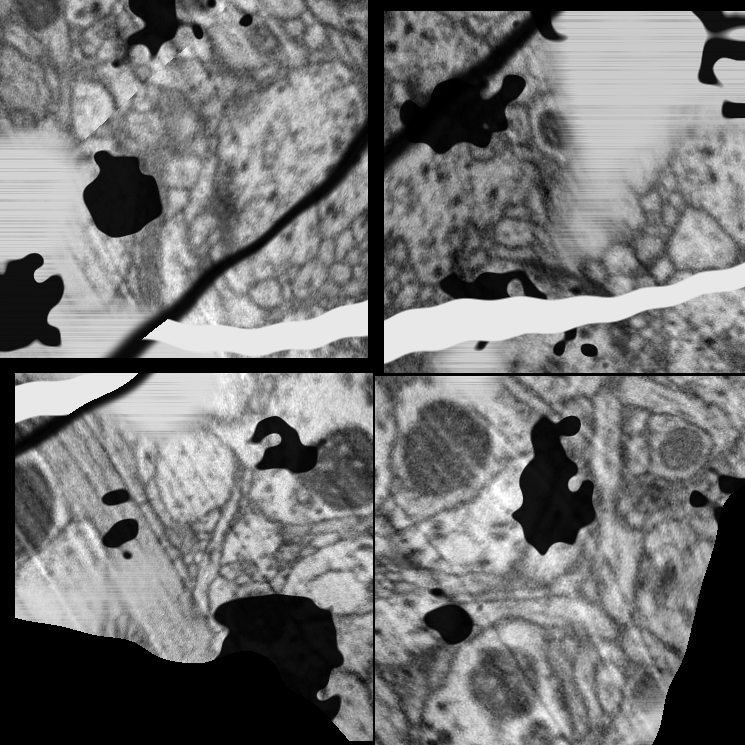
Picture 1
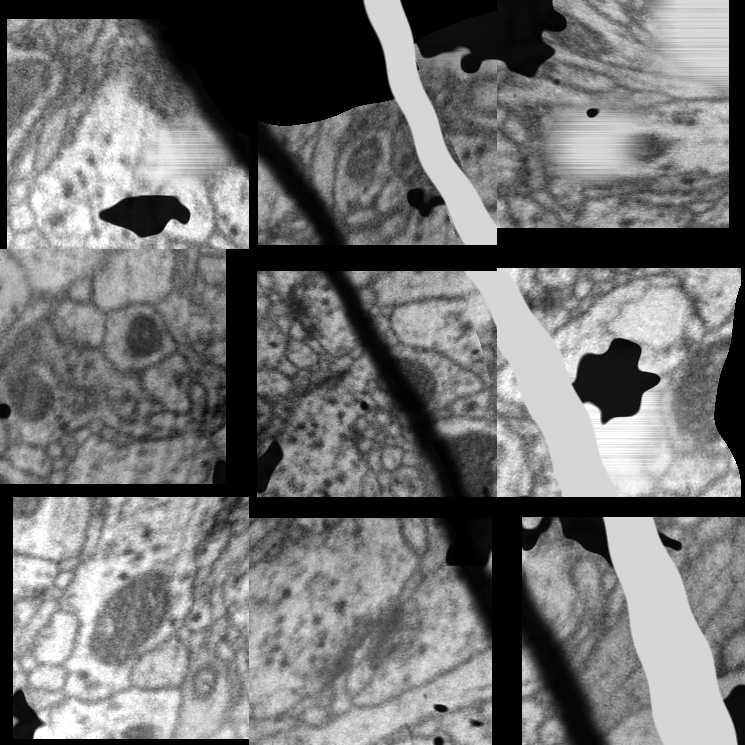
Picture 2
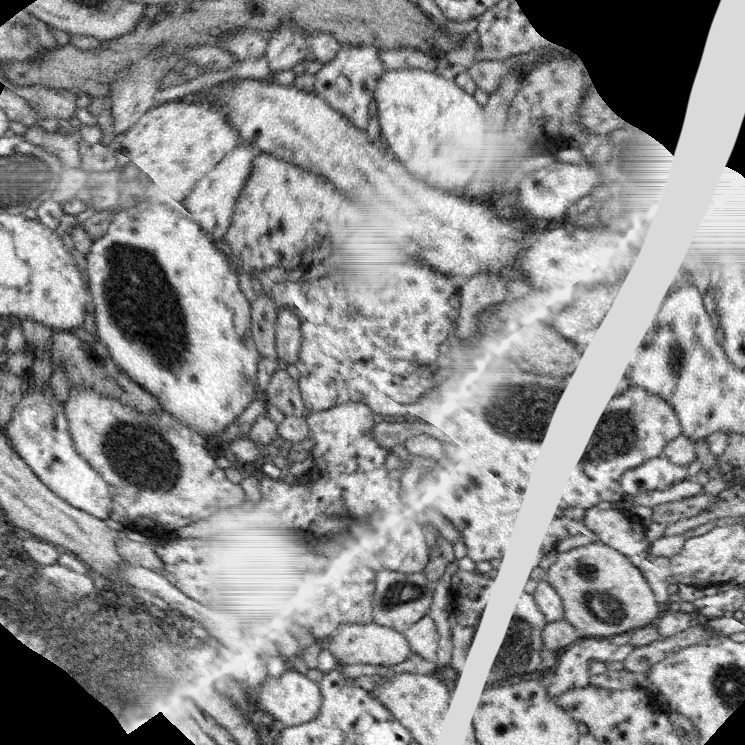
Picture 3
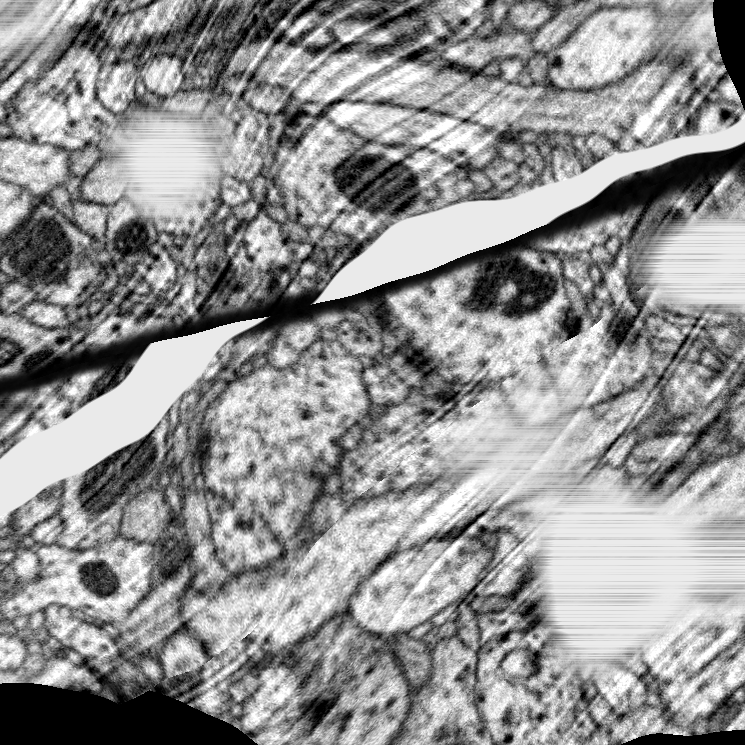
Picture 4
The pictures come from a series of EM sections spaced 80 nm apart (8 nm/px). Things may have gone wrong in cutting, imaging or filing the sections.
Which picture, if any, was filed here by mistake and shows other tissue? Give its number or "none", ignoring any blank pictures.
none

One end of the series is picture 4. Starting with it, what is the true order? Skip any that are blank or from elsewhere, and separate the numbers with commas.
4, 3, 2, 1

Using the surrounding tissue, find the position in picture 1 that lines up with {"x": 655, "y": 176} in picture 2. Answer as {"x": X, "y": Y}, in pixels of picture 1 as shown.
{"x": 463, "y": 666}

